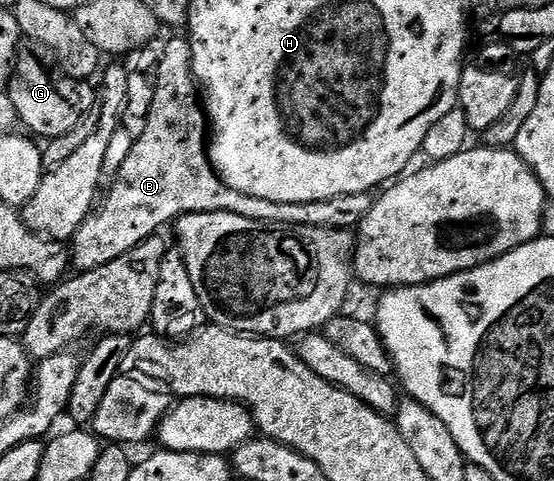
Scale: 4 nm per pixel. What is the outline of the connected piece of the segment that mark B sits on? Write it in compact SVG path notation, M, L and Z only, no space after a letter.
M190 38L171 39L163 47L159 55L159 68L153 71L155 89L153 105L149 109L149 121L145 125L145 133L133 145L129 157L125 157L125 165L110 180L111 187L102 196L101 202L88 215L87 220L77 229L75 238L69 243L69 259L76 272L101 269L101 265L109 265L109 261L117 261L121 253L129 253L141 241L149 236L162 232L162 227L172 224L176 219L189 213L237 213L241 217L256 219L262 223L288 223L294 227L338 227L340 229L358 228L359 222L369 213L376 196L372 192L349 193L341 197L326 199L324 203L274 203L261 197L249 197L245 193L237 193L237 189L224 187L223 178L215 171L209 154L209 116L201 98L195 75L191 72Z

